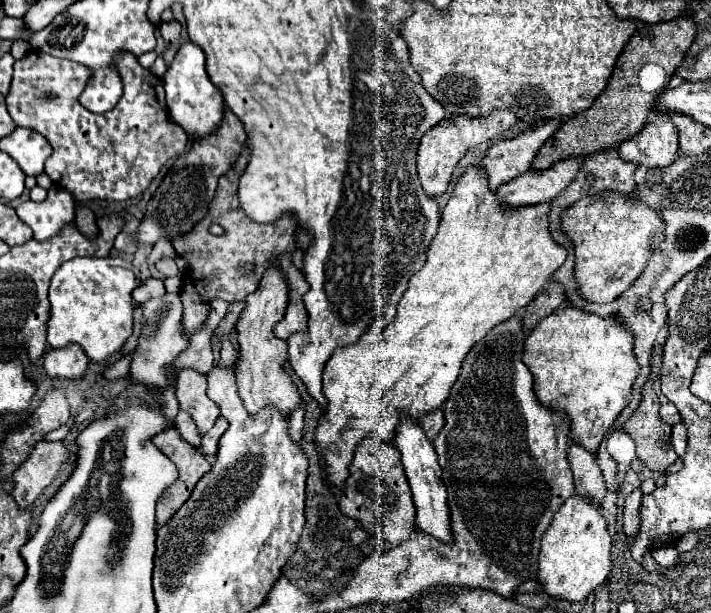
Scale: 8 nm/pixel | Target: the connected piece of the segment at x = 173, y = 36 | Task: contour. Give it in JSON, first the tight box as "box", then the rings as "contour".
{"box":[160,21,180,43],"contour":[[[168,21],[168,23],[160,23],[160,33],[164,41],[168,43],[176,43],[180,37],[180,23],[178,21]]]}

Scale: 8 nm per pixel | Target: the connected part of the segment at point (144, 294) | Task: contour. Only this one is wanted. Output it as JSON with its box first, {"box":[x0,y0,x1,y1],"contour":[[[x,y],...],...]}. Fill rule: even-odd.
{"box":[134,277,166,303],"contour":[[[150,277],[150,279],[146,279],[144,283],[140,283],[140,285],[134,289],[134,301],[136,301],[136,303],[144,303],[144,301],[148,301],[148,299],[152,299],[152,297],[160,297],[160,295],[164,295],[164,293],[166,293],[166,291],[164,291],[164,281]]]}

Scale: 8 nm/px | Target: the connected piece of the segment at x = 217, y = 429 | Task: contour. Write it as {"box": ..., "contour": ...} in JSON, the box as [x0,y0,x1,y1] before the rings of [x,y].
{"box":[202,417,228,455],"contour":[[[218,417],[216,425],[202,437],[202,453],[204,455],[216,455],[218,449],[218,439],[224,435],[224,431],[228,429],[228,421],[224,417]]]}

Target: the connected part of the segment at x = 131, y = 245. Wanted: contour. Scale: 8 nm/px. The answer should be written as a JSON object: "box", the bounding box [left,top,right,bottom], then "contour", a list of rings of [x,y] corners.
{"box":[114,231,138,254],"contour":[[[121,231],[114,241],[114,248],[128,254],[134,254],[138,249],[138,243],[133,236]]]}

